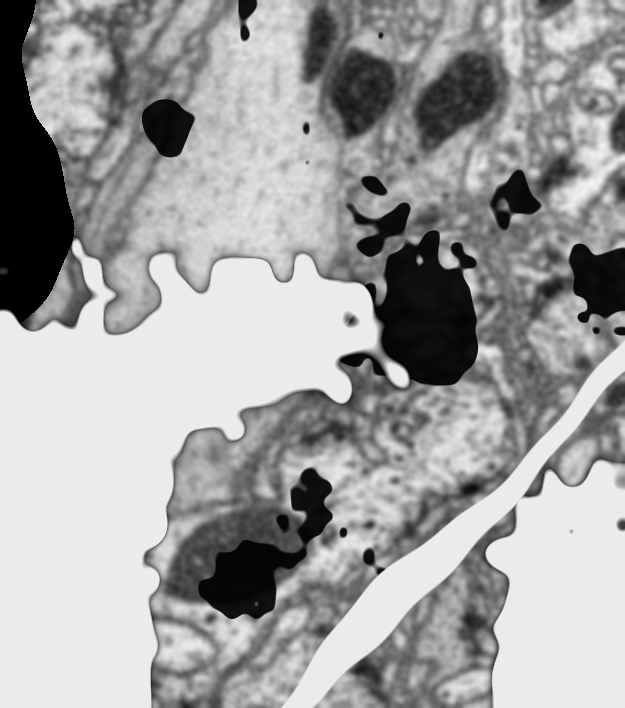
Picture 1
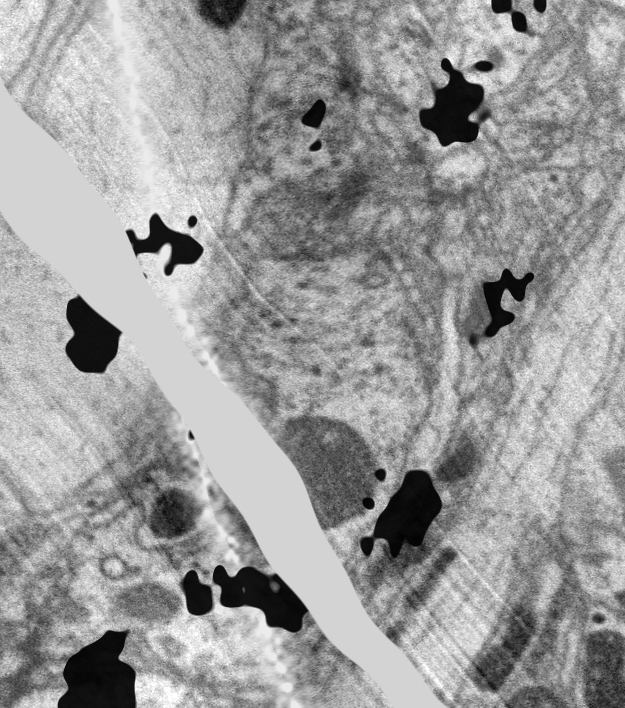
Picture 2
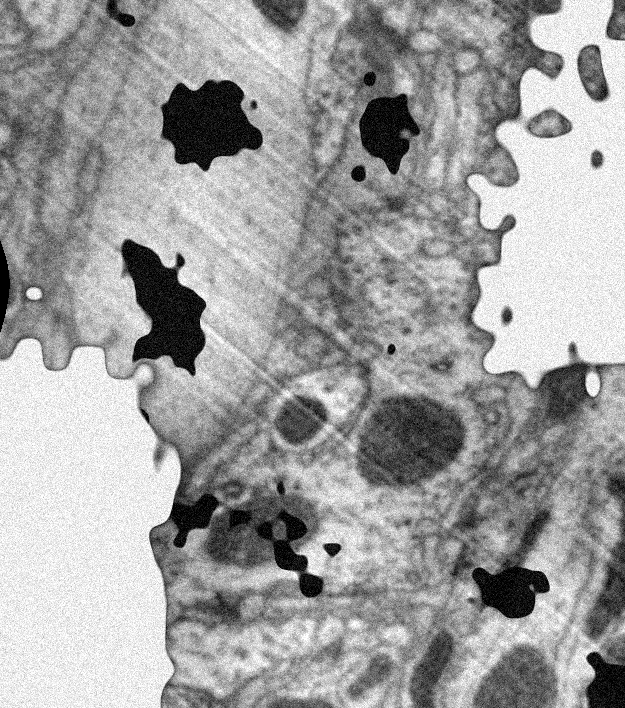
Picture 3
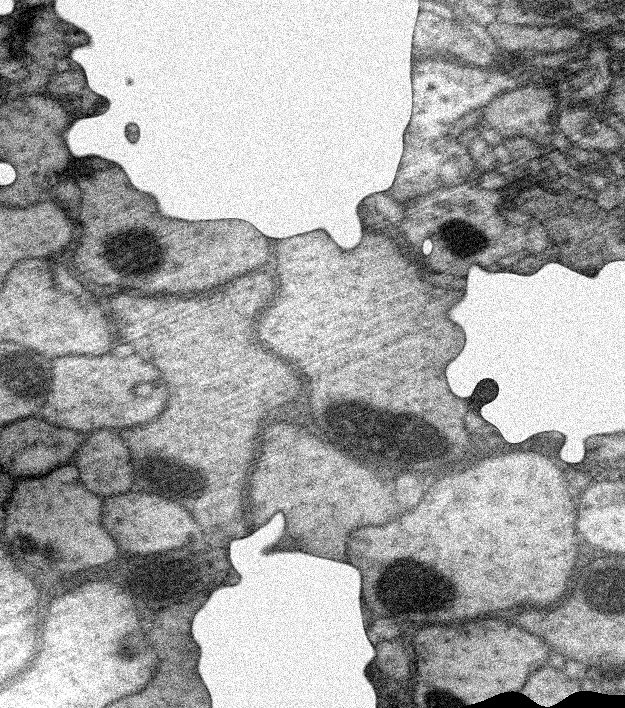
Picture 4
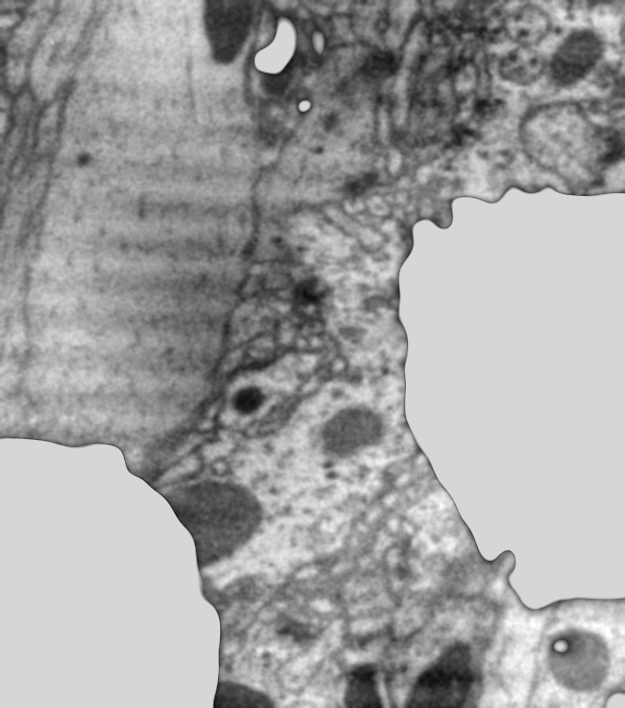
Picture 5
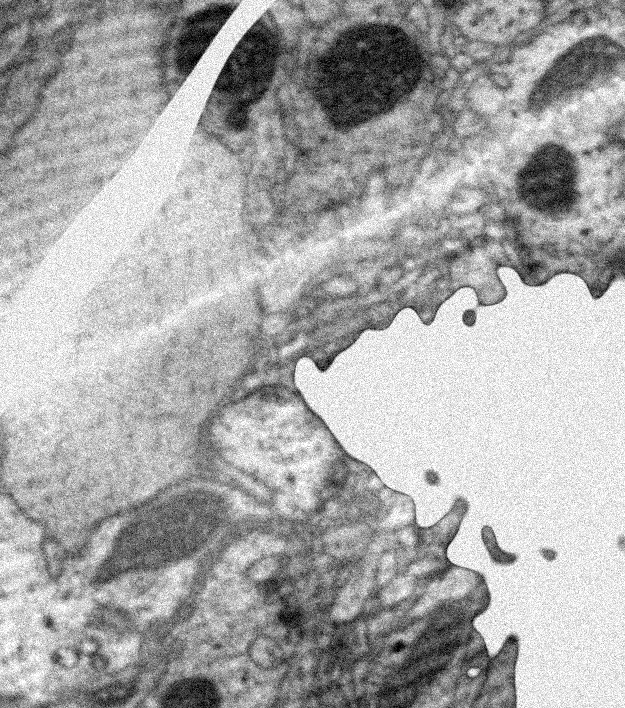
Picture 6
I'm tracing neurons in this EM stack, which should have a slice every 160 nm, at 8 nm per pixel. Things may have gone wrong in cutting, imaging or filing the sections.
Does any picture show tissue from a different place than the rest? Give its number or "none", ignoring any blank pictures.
4

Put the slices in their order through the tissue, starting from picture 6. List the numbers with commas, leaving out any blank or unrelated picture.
6, 1, 5, 3, 2

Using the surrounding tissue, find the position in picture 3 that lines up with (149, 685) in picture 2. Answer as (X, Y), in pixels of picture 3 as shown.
(279, 606)

